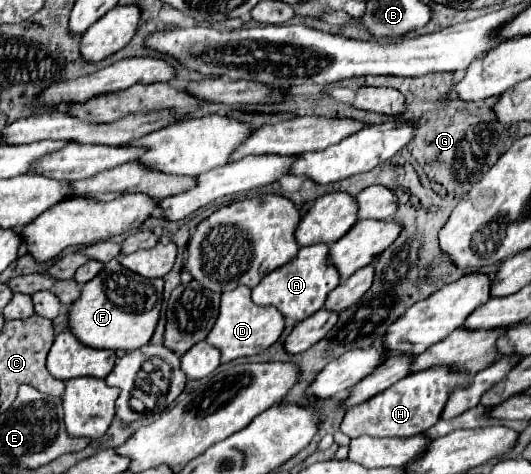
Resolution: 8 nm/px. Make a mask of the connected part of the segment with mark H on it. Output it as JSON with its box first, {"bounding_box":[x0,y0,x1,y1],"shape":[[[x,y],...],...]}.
{"bounding_box":[341,366,473,438],"shape":[[[431,366],[429,370],[413,372],[401,382],[393,384],[389,390],[383,390],[381,394],[375,394],[373,398],[365,400],[361,406],[349,408],[341,422],[341,432],[349,438],[359,438],[363,434],[373,438],[407,438],[425,432],[441,418],[441,410],[445,408],[449,394],[457,386],[469,386],[469,382],[473,382],[473,374],[453,370],[451,366]]]}

